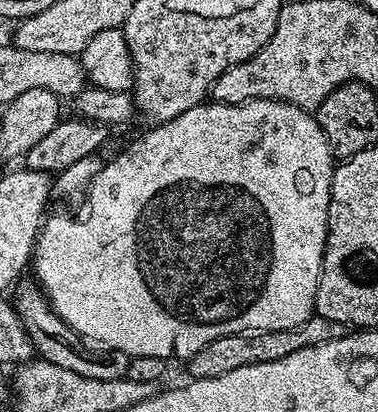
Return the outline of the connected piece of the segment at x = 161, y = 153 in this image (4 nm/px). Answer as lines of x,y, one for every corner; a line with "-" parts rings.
254,98
251,102
244,104
224,104
207,100
196,108
188,108
188,112
180,112
180,116
176,116
167,122
160,122
149,127
151,130
147,134
142,134
123,154
118,154
106,167
99,169
94,175
89,190
84,195
84,201
81,203
82,211
73,218
70,214
54,214
42,223
42,229
38,232
38,240
34,243
34,252
32,255
32,271
33,277
42,288
46,299
50,301
50,307
60,316
60,320
68,323
75,332
81,334
83,338
91,343
99,346
111,346
113,350
119,350
130,355
131,358
136,356
160,356
161,358
170,360
175,354
181,360
190,359
193,354
200,352
200,348
204,348
204,344
212,344
212,340
216,340
220,336
228,336
236,332
244,332
245,330
279,330
280,328
296,328
300,324
307,322
315,313
314,301
316,300
316,292
318,291
318,277
322,271
322,257
326,251
326,225
330,217
328,216
328,208
330,207
330,181
334,175
336,159
330,153
330,145
324,136
324,132
320,128
317,117
309,110
302,110
299,106
293,106
290,102
277,102
276,100
268,100
267,98

